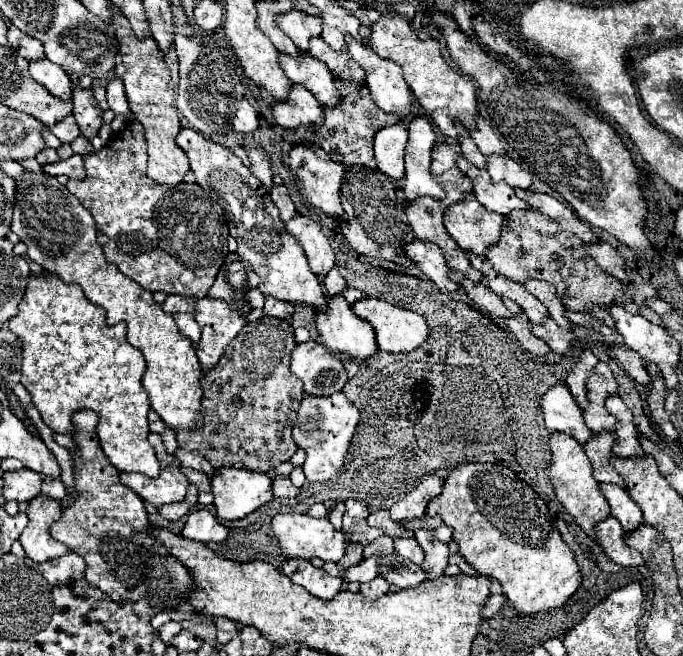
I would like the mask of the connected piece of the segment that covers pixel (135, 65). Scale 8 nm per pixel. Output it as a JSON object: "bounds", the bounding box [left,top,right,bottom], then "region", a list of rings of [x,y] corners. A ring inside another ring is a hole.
{"bounds":[111,6,189,186],"region":[[[111,6],[113,12],[113,26],[115,34],[119,40],[119,54],[125,66],[123,74],[123,84],[125,84],[125,96],[129,102],[129,108],[133,116],[143,124],[145,128],[145,138],[149,146],[149,164],[147,164],[147,176],[159,184],[175,186],[183,182],[183,176],[189,172],[189,162],[187,154],[175,144],[175,138],[181,130],[179,124],[179,112],[173,106],[173,84],[171,84],[171,74],[169,68],[163,60],[163,52],[159,50],[157,42],[147,36],[147,38],[137,38],[135,32],[129,30],[127,18],[119,12],[117,6]]]}

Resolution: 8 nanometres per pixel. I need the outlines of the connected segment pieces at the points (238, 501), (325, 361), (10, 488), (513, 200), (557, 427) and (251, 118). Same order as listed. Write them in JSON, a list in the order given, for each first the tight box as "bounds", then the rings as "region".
[{"bounds":[211,468,273,520],"region":[[[219,468],[211,478],[211,494],[219,518],[239,520],[273,498],[271,476],[243,468]]]},{"bounds":[291,340,347,396],"region":[[[313,340],[295,346],[291,372],[303,382],[303,390],[313,396],[337,394],[347,382],[341,360]]]},{"bounds":[3,468,41,502],"region":[[[27,468],[15,470],[15,472],[5,472],[3,476],[3,496],[7,500],[15,502],[29,502],[41,492],[41,474],[31,472]]]},{"bounds":[457,154,527,216],"region":[[[459,154],[457,156],[457,166],[459,170],[471,178],[471,184],[473,184],[473,194],[475,198],[487,208],[487,210],[493,210],[501,216],[507,216],[511,210],[515,208],[527,208],[527,204],[523,200],[519,200],[513,192],[511,186],[507,186],[505,182],[499,182],[499,184],[493,184],[489,180],[489,174],[487,170],[475,170],[475,174],[471,174],[471,168],[469,168],[469,162]]]},{"bounds":[541,384,593,444],"region":[[[555,384],[543,394],[541,410],[545,428],[549,432],[565,432],[579,444],[585,444],[593,438],[593,432],[583,422],[581,408],[577,406],[575,398],[571,398],[571,392],[565,384]]]},{"bounds":[233,98,259,134],"region":[[[243,98],[243,100],[241,100],[241,106],[239,106],[237,114],[235,114],[235,120],[233,120],[233,130],[239,132],[239,134],[253,134],[257,128],[259,128],[257,112],[255,112],[255,108]]]}]

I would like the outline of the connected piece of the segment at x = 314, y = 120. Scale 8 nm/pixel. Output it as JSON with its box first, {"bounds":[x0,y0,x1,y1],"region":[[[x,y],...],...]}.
{"bounds":[273,84,323,128],"region":[[[291,84],[291,92],[287,100],[275,100],[273,120],[283,128],[297,128],[301,124],[321,124],[323,108],[315,100],[315,96],[305,86]]]}

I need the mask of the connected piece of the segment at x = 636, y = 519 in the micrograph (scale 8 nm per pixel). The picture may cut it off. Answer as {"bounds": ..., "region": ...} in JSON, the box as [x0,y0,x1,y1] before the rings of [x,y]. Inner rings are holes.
{"bounds":[601,484,643,532],"region":[[[601,484],[601,494],[609,502],[611,516],[615,516],[625,532],[631,532],[643,524],[643,514],[635,502],[625,494],[625,490],[617,484]]]}

